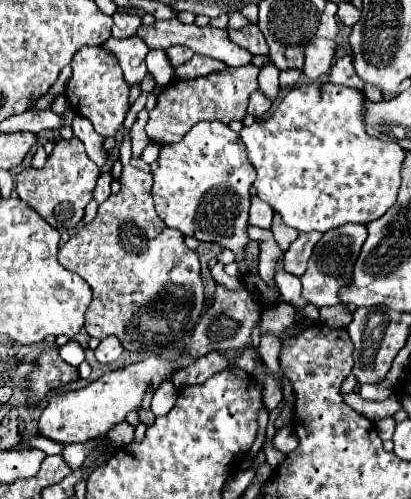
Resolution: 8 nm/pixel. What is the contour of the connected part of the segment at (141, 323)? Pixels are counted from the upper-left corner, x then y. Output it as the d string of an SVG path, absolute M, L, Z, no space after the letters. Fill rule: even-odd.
M140 94L140 98L132 104L132 110L128 110L128 118L123 124L127 134L119 148L123 166L120 192L104 200L98 208L94 222L86 224L76 236L72 236L58 250L58 260L64 268L80 274L94 292L92 304L86 314L86 324L84 324L90 336L100 340L106 336L118 336L122 346L130 352L140 352L144 356L156 354L164 358L176 358L180 350L192 338L192 330L198 322L198 314L202 314L204 284L200 278L198 254L184 244L184 234L180 234L180 230L168 228L154 210L154 200L150 192L152 174L138 170L130 164L132 152L129 132L138 112L146 106L146 98L148 94Z

